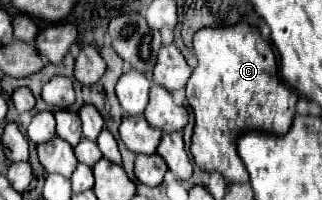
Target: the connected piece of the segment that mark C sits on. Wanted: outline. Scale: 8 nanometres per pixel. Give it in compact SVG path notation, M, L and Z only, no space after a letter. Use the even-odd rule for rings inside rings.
M238 22L222 28L202 28L194 34L198 66L186 84L186 100L194 112L190 154L206 172L220 172L226 182L248 182L236 152L236 140L248 130L286 134L292 126L298 96L278 78L276 54L258 28Z

